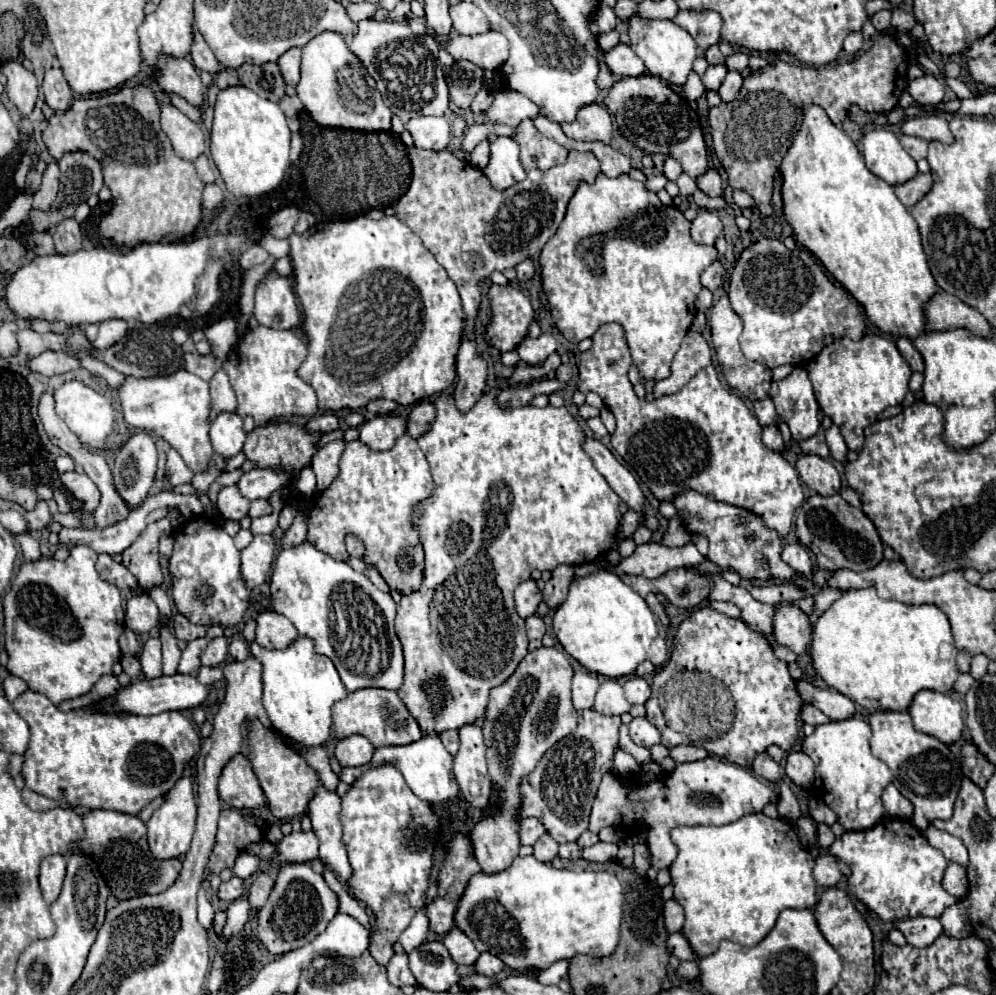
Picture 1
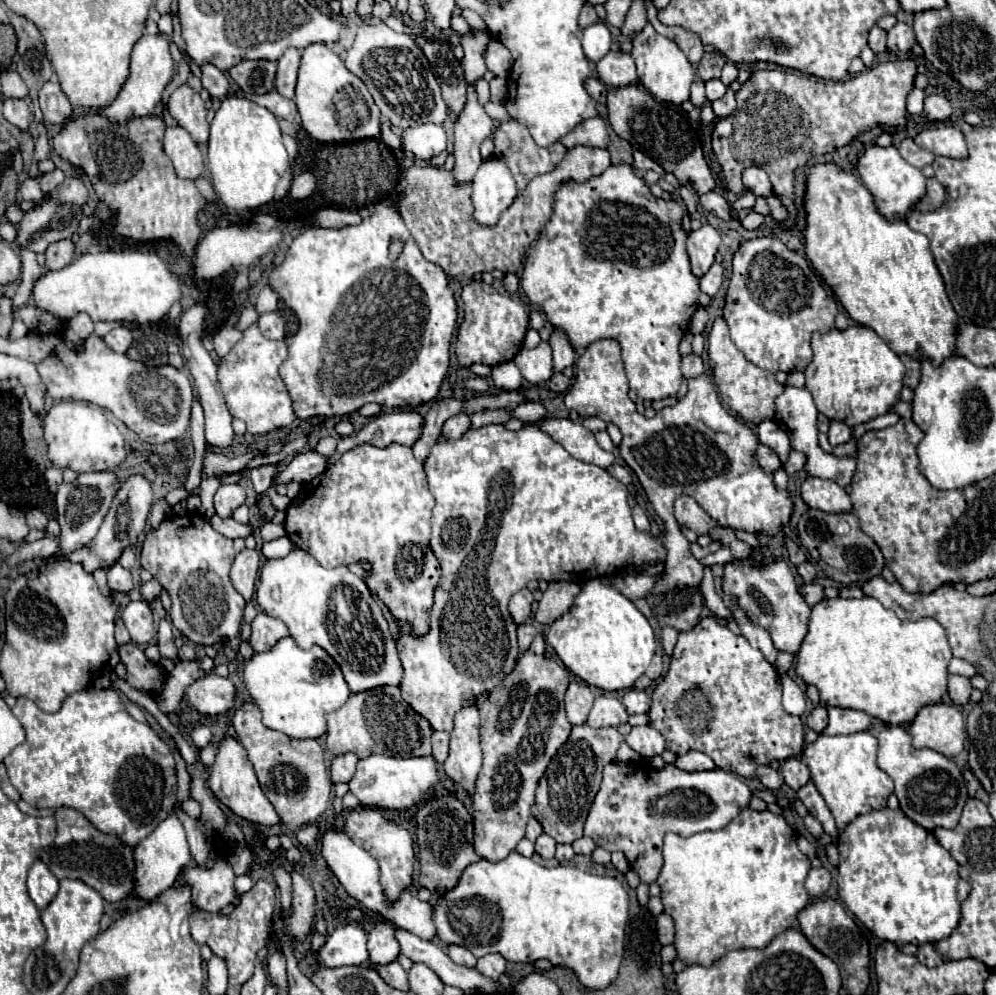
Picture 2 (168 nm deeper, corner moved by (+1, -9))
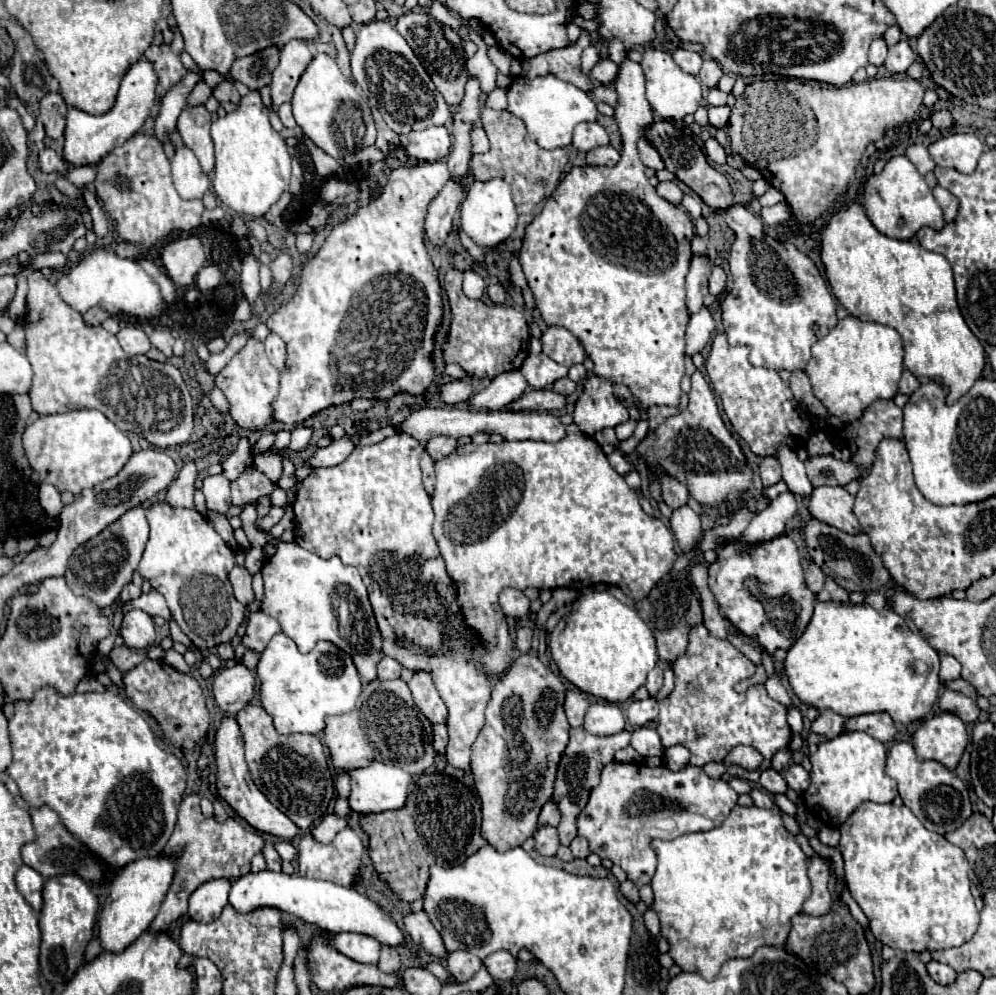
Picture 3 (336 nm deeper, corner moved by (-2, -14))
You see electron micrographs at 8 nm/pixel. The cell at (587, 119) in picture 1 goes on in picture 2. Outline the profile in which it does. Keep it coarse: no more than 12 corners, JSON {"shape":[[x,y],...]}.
{"shape":[[601,117],[579,123],[561,143],[607,147],[609,133]]}

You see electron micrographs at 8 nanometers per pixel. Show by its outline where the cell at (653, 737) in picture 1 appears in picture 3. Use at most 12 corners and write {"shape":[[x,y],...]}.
{"shape":[[654,728],[632,730],[630,746],[644,758],[664,754]]}

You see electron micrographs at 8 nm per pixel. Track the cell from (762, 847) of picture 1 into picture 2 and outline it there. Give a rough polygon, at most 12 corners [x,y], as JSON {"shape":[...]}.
{"shape":[[783,815],[665,835],[677,959],[765,949],[809,903]]}

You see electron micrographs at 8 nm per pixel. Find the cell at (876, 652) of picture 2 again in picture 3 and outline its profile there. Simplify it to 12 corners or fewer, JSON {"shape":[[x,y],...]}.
{"shape":[[818,602],[784,668],[846,718],[922,720],[940,654],[890,608]]}

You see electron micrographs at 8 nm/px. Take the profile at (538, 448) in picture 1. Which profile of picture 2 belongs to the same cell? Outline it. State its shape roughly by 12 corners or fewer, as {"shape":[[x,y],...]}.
{"shape":[[537,425],[425,461],[441,581],[397,621],[433,729],[519,657],[531,579],[665,561],[627,487]]}

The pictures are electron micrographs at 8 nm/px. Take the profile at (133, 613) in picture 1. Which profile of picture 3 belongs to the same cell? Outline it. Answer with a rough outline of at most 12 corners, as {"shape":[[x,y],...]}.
{"shape":[[130,610],[122,620],[128,648],[148,648],[156,630],[142,610]]}

